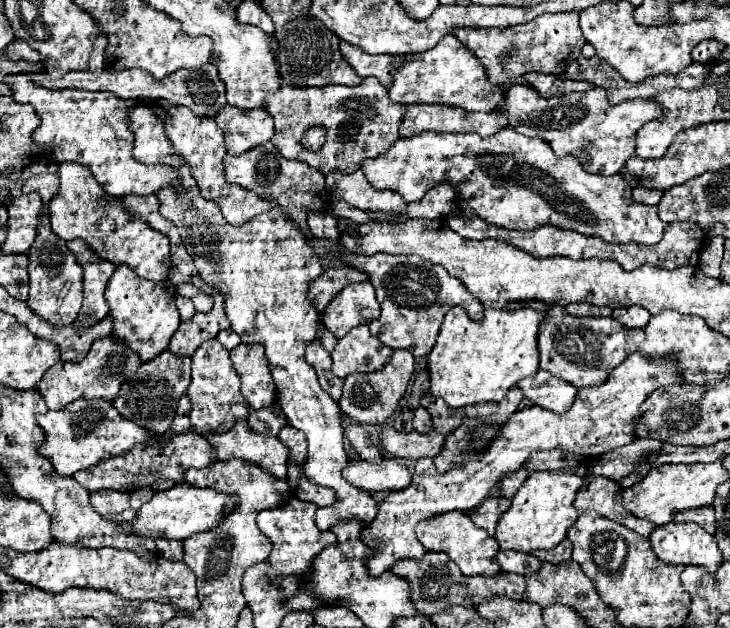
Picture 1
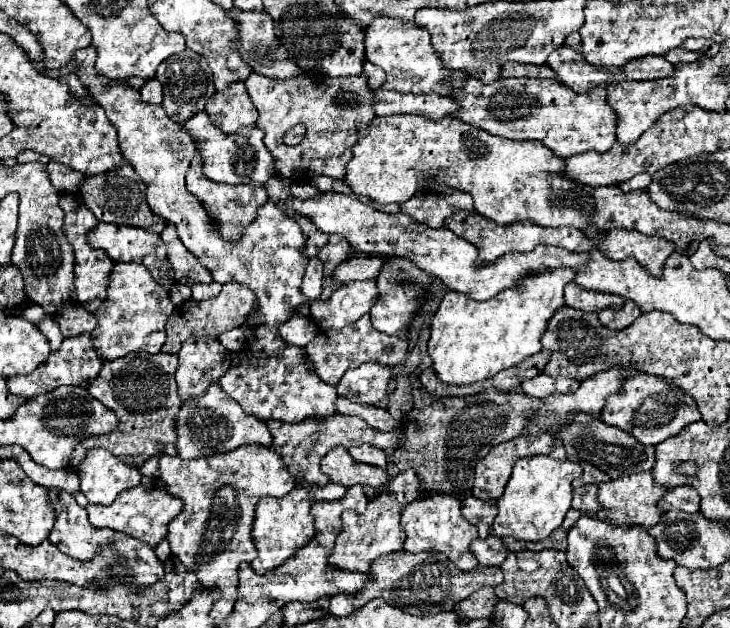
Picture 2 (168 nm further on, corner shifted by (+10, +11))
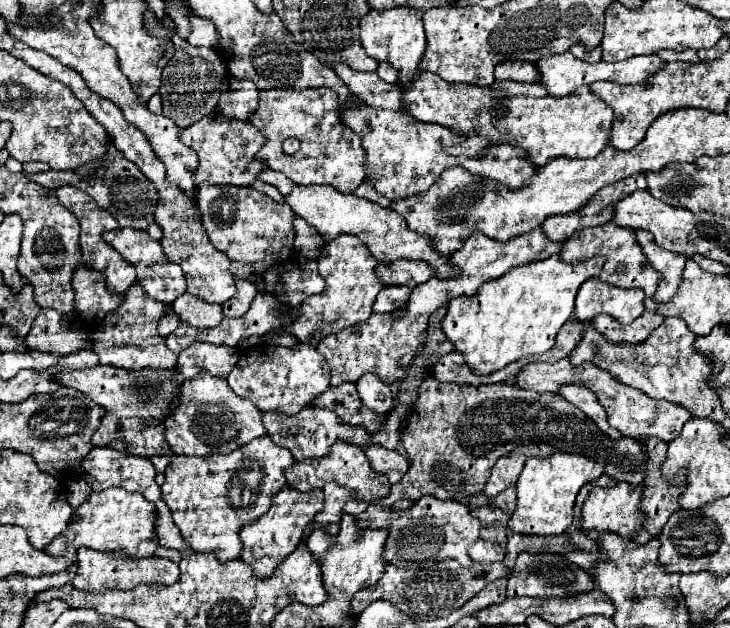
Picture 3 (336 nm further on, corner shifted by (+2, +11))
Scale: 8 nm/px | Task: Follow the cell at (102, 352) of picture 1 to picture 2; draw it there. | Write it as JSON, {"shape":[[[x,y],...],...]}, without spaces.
{"shape":[[[86,333],[86,335],[78,335],[78,337],[64,339],[60,351],[50,353],[50,357],[48,357],[48,361],[46,361],[44,365],[40,365],[40,367],[34,369],[32,373],[14,375],[14,377],[6,379],[6,387],[10,389],[10,393],[14,393],[14,395],[18,395],[18,397],[32,399],[32,397],[36,397],[36,395],[54,391],[54,389],[60,387],[60,385],[82,385],[84,381],[94,379],[94,377],[98,375],[102,363],[104,363],[104,361],[100,361],[100,359],[98,359],[98,353],[94,353],[90,335]]]}

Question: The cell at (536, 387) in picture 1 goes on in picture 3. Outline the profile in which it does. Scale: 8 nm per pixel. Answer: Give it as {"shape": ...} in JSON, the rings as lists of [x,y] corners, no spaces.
{"shape":[[[562,385],[562,389],[556,391],[556,395],[562,395],[566,401],[570,401],[572,405],[580,407],[602,431],[610,433],[612,437],[622,437],[622,433],[618,433],[616,429],[612,429],[606,421],[606,413],[604,407],[598,403],[598,397],[586,389],[584,385]]]}

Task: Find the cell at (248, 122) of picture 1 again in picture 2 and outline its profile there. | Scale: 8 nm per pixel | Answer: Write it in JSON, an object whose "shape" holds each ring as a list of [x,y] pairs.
{"shape":[[[234,83],[230,89],[216,91],[206,103],[206,113],[224,133],[236,133],[242,127],[252,127],[258,119],[258,111],[250,101],[244,83]]]}

